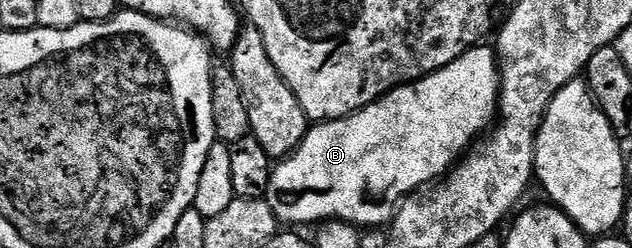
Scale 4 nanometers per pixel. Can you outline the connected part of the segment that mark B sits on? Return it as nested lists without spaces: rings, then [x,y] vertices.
[[[476,45],[472,47],[460,59],[454,59],[452,63],[447,63],[441,69],[437,69],[433,74],[427,75],[424,79],[419,79],[415,83],[407,83],[404,87],[394,87],[386,95],[382,95],[381,98],[370,103],[368,107],[362,107],[359,111],[352,113],[352,115],[346,115],[343,119],[329,119],[316,122],[308,130],[307,136],[303,138],[299,148],[291,152],[288,158],[274,164],[271,180],[269,181],[269,189],[265,198],[269,206],[273,209],[275,216],[279,218],[280,224],[316,223],[316,225],[322,225],[327,220],[339,220],[345,223],[352,223],[359,229],[383,227],[384,225],[390,224],[391,220],[395,218],[395,213],[399,210],[399,204],[408,195],[413,195],[416,191],[442,180],[450,172],[451,168],[468,154],[472,144],[496,122],[497,108],[501,103],[499,97],[499,89],[501,86],[499,60],[497,58],[496,48],[494,46],[487,46]]]

